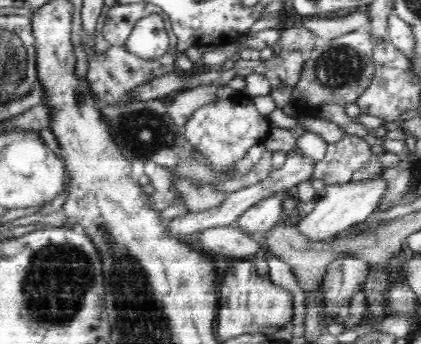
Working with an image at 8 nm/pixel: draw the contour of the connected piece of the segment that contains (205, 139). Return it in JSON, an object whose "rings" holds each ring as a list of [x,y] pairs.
{"rings":[[[217,98],[197,108],[193,116],[185,122],[183,131],[192,146],[209,158],[213,170],[225,174],[233,170],[233,166],[247,154],[251,146],[265,142],[272,126],[268,117],[257,111],[253,100],[247,102]]]}

